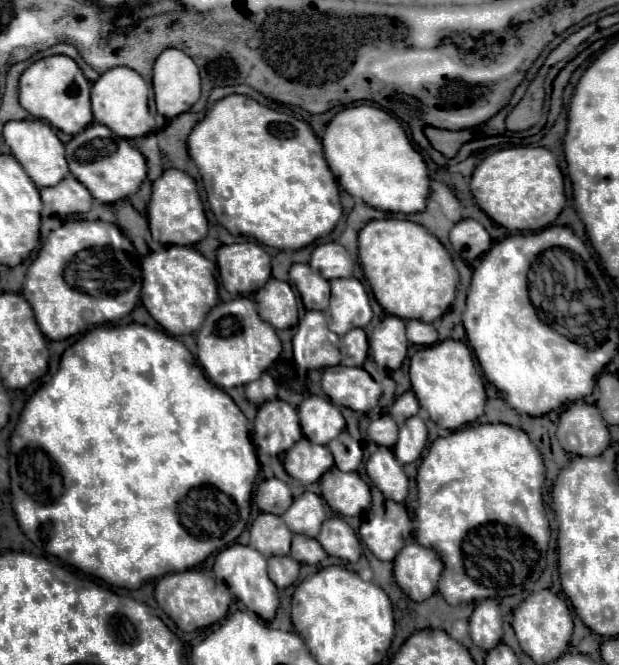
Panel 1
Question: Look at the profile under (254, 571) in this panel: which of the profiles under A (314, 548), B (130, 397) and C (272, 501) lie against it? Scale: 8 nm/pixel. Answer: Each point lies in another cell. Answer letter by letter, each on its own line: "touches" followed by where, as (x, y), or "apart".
A: apart
B: touches (225, 547)
C: apart

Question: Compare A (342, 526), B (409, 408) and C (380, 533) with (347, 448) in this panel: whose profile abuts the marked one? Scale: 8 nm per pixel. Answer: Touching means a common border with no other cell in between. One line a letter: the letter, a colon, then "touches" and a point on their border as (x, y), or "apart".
A: apart
B: apart
C: apart

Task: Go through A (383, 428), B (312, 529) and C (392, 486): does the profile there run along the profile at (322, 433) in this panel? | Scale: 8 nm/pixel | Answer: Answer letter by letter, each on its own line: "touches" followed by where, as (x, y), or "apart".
A: apart
B: apart
C: apart

